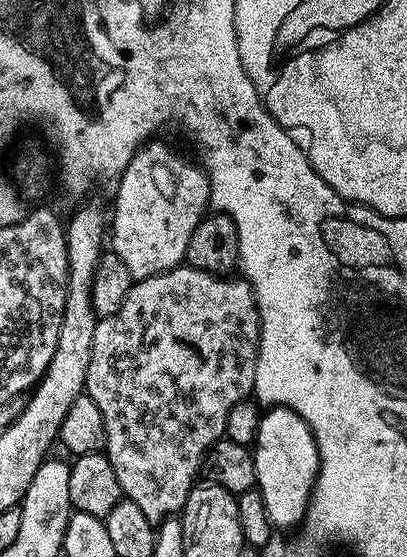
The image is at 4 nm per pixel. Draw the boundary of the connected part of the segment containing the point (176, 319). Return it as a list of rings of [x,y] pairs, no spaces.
[[[178,265],[158,275],[136,280],[130,286],[127,297],[121,303],[119,310],[114,315],[98,318],[96,322],[84,390],[91,397],[91,401],[95,401],[95,405],[99,405],[99,413],[103,417],[105,426],[104,454],[109,456],[111,465],[115,469],[115,477],[121,486],[122,496],[135,501],[135,505],[139,505],[139,509],[143,509],[145,516],[154,525],[176,516],[184,508],[189,490],[195,486],[205,452],[224,436],[227,413],[231,413],[231,405],[246,398],[253,389],[255,365],[257,364],[257,340],[261,335],[261,319],[257,315],[257,302],[253,299],[253,291],[250,290],[249,284],[245,282],[244,278],[233,278],[211,275],[188,265]]]

